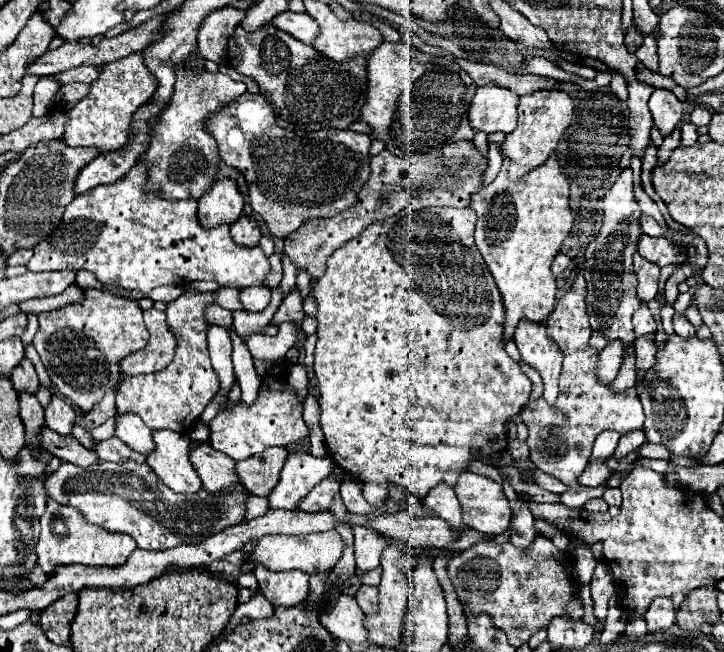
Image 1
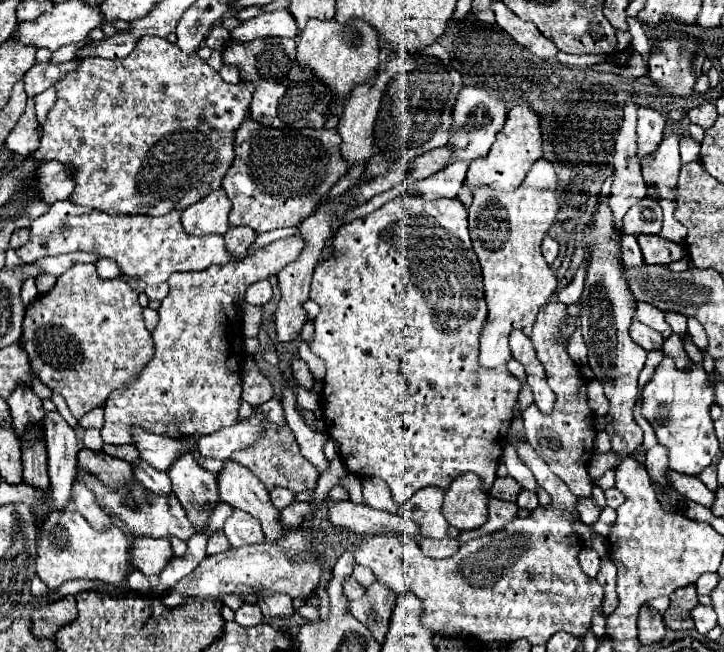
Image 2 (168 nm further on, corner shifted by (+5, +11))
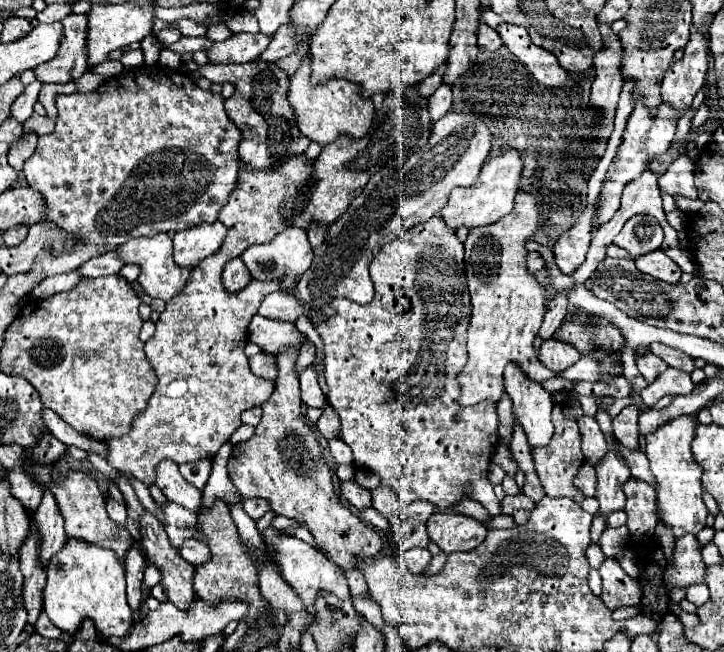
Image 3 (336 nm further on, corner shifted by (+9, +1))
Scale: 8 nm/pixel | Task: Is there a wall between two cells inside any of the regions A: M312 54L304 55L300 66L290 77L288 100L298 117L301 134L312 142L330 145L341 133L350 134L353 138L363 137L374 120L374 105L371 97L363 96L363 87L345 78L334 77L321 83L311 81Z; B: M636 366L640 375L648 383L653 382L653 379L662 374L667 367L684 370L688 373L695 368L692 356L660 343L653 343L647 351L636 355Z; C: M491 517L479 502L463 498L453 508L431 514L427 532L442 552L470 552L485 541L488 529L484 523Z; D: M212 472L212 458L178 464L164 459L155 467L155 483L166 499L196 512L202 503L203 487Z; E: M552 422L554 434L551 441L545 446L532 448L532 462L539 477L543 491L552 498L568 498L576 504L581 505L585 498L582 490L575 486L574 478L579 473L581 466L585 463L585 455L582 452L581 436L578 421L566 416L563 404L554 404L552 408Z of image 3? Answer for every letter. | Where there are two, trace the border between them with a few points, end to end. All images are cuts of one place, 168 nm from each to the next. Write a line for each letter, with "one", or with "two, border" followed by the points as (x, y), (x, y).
A: one
B: two, border (648, 349), (660, 357), (668, 366)
C: two, border (452, 508), (468, 515), (483, 523)
D: two, border (179, 464), (178, 471), (201, 491)
E: one

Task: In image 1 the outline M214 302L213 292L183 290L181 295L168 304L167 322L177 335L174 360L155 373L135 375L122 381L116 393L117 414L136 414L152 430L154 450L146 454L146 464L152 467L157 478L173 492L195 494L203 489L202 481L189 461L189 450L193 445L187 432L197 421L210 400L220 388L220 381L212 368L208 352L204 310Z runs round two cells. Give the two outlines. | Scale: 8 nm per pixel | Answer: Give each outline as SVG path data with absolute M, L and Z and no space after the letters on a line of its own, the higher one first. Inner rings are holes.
M183 290L181 295L168 304L167 322L177 335L174 360L155 373L135 375L122 381L116 393L117 414L136 414L150 430L168 429L177 433L188 432L197 421L210 400L220 388L220 381L212 368L208 352L204 310L214 302L213 292Z
M163 429L152 430L153 441L155 443L154 450L151 454L146 454L146 464L152 467L157 478L164 482L165 486L170 487L173 492L184 494L195 494L203 489L202 481L195 468L189 461L189 450L193 445L187 432L177 433L176 431Z

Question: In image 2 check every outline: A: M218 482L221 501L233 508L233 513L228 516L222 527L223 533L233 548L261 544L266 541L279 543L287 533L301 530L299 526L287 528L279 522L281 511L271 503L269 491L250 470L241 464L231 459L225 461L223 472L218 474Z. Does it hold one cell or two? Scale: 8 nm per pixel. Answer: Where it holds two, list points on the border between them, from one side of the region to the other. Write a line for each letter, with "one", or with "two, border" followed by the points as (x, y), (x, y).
A: two, border (233, 509), (242, 509), (252, 515), (259, 522), (266, 540)

